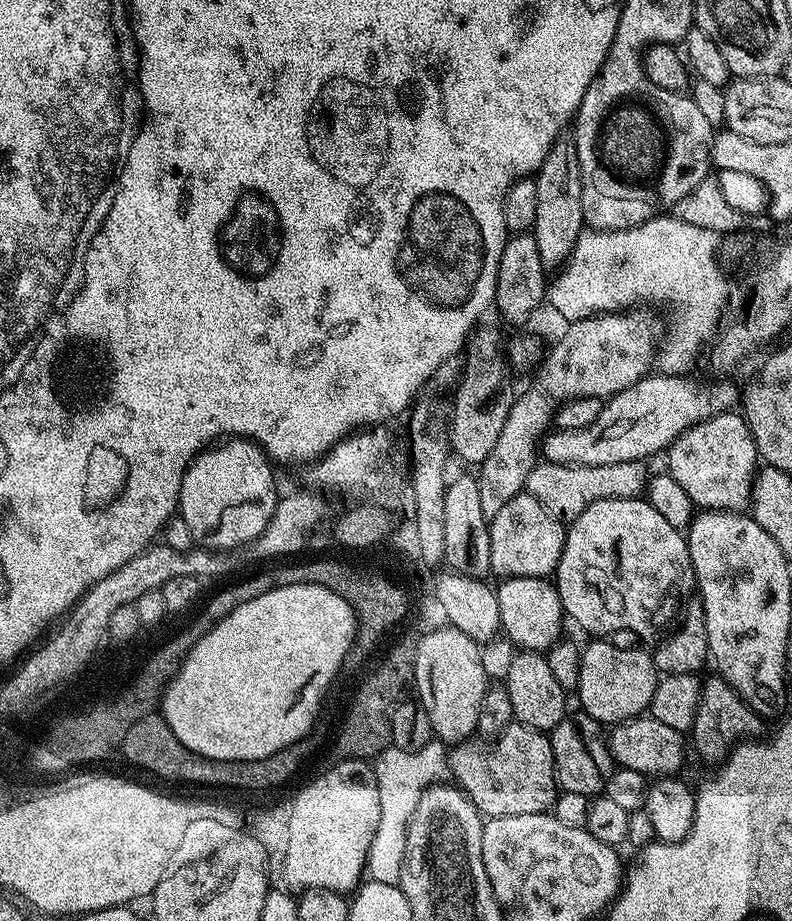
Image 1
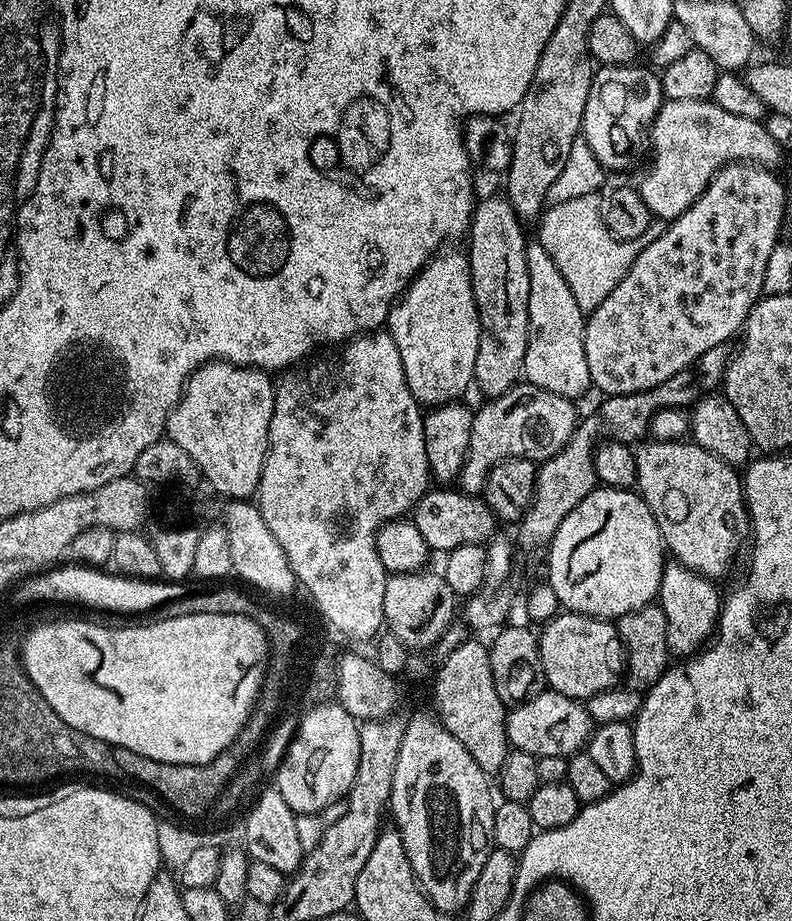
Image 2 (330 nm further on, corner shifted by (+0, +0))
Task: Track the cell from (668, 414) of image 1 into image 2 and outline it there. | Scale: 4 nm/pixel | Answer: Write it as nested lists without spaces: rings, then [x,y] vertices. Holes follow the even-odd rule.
[[[527,382],[516,383],[506,394],[489,399],[480,409],[475,409],[468,460],[460,471],[459,487],[470,496],[480,496],[490,470],[501,460],[550,459],[570,442],[577,423],[578,408],[573,401]]]

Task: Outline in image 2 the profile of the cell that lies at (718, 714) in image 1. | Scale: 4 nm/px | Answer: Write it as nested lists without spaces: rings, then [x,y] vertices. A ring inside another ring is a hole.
[[[679,562],[665,563],[662,570],[658,603],[662,614],[666,614],[666,646],[673,657],[691,658],[713,639],[720,622],[722,603],[722,592],[716,588],[719,587],[707,576],[699,576],[695,570],[686,567],[685,564]]]

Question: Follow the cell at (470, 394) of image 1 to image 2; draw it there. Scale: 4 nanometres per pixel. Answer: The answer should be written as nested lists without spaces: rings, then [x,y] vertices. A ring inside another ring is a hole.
[[[490,196],[480,199],[473,207],[472,223],[469,224],[468,239],[470,246],[466,248],[470,278],[474,286],[474,302],[480,315],[480,341],[478,342],[478,358],[474,362],[474,384],[484,398],[495,398],[506,394],[521,379],[528,345],[528,307],[530,306],[530,270],[525,256],[526,239],[522,234],[522,222],[513,210],[507,197]]]

